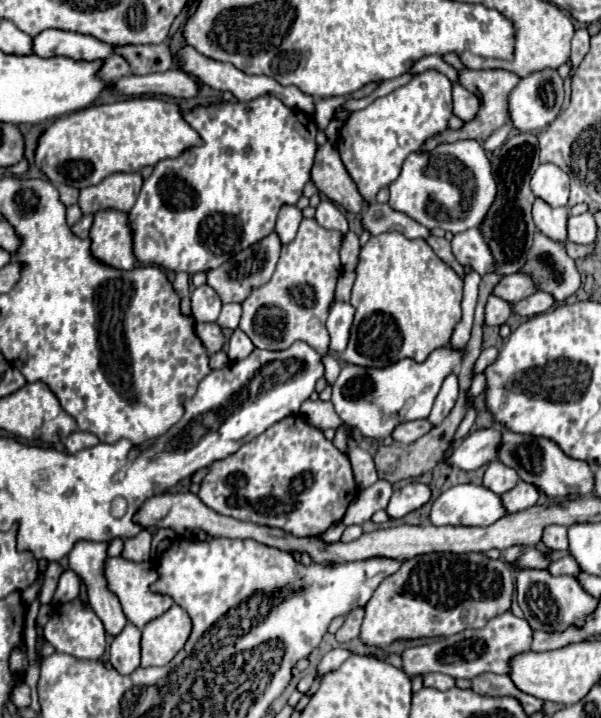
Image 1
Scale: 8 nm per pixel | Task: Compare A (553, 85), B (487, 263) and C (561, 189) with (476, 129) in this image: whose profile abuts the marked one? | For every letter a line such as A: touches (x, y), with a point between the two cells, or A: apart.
A: touches (508, 98)
B: apart
C: apart

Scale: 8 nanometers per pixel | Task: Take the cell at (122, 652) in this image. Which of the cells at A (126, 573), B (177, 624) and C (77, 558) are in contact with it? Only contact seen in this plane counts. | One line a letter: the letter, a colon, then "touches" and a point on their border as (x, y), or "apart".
A: touches (135, 624)
B: touches (140, 646)
C: touches (122, 630)

